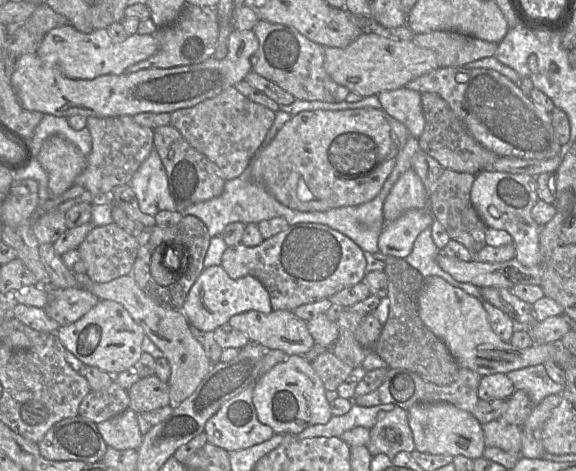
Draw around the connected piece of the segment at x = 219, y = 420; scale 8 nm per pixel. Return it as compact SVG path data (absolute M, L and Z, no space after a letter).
M249 386L240 394L226 401L219 410L210 417L204 427L208 443L218 446L227 452L243 450L269 440L275 432L271 427L262 424L252 400L253 386Z

